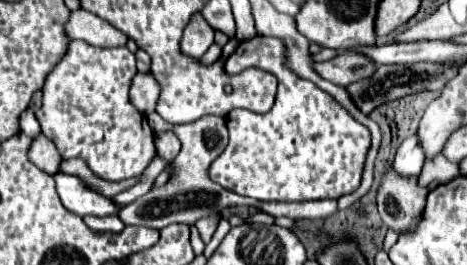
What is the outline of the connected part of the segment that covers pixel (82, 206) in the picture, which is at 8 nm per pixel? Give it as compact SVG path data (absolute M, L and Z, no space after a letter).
M57 171L53 175L57 183L57 193L61 197L61 203L65 209L71 213L85 217L85 215L95 215L95 217L105 217L105 215L117 215L121 205L113 201L113 197L105 197L99 191L91 189L83 179L77 175L67 175Z

